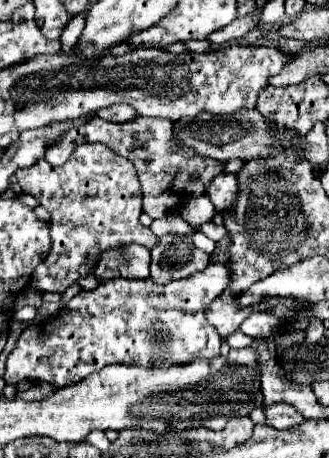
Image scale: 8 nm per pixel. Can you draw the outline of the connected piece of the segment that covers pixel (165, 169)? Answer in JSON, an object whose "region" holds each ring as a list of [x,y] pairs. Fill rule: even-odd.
{"region":[[[94,116],[94,120],[88,120],[88,124],[82,124],[82,128],[70,128],[70,132],[66,132],[66,136],[62,136],[62,140],[58,140],[58,144],[54,144],[54,148],[50,148],[50,152],[46,152],[44,158],[52,166],[62,166],[70,158],[70,154],[80,144],[86,144],[86,142],[106,144],[112,152],[116,152],[122,158],[128,158],[134,166],[138,166],[138,180],[144,196],[144,212],[150,218],[162,218],[172,206],[180,204],[184,200],[186,186],[192,178],[200,176],[204,186],[208,186],[210,180],[216,174],[220,174],[224,168],[224,164],[218,160],[198,156],[194,154],[194,150],[178,146],[172,136],[170,120],[144,118],[144,116],[138,116],[138,120],[120,122],[120,124]]]}

